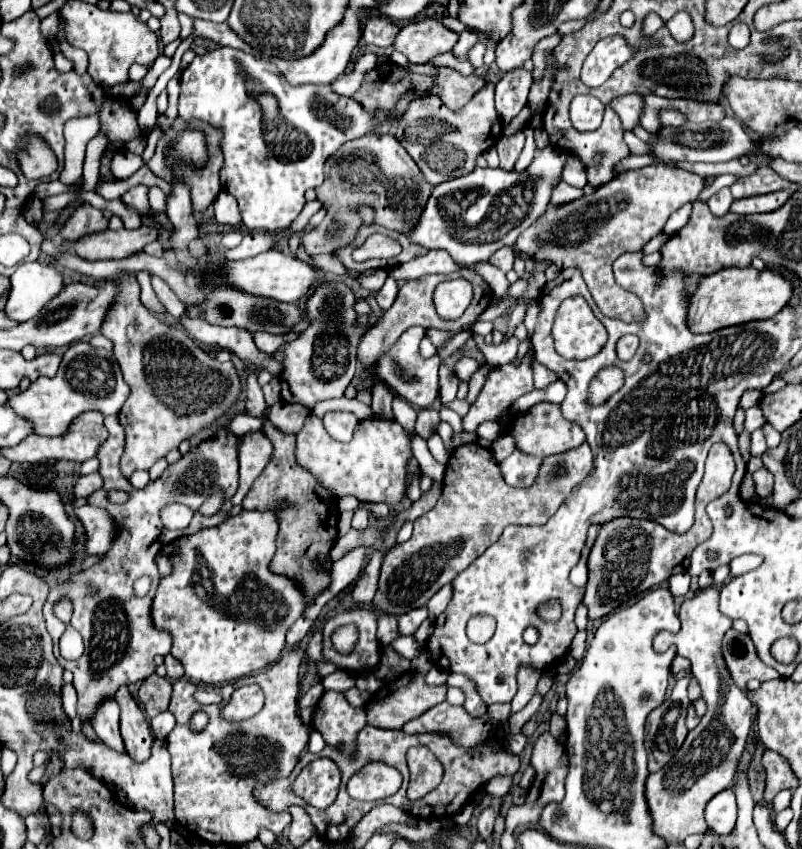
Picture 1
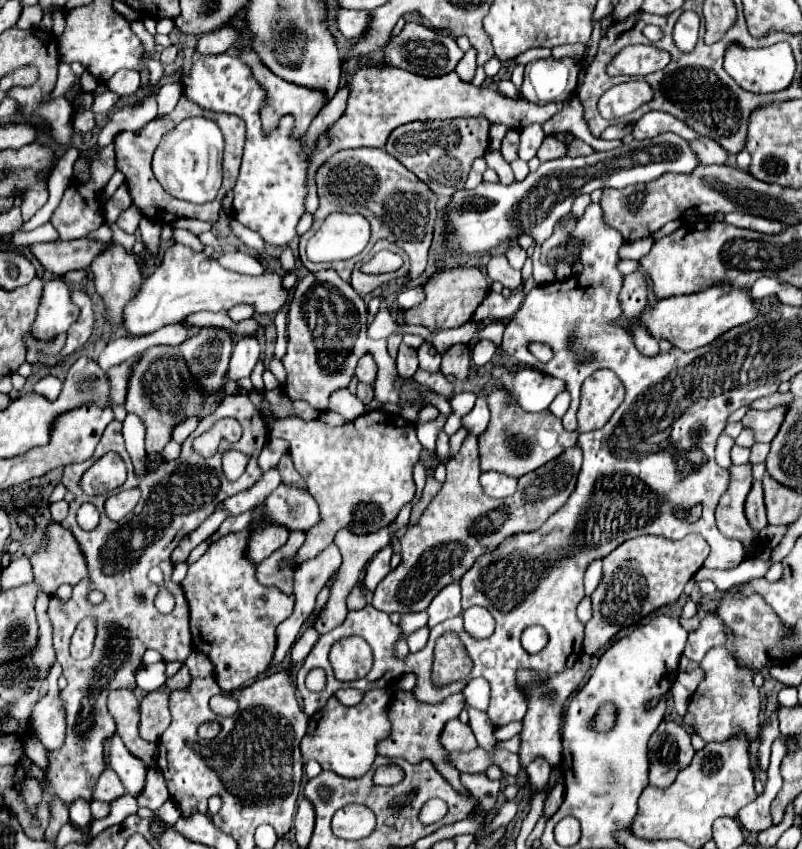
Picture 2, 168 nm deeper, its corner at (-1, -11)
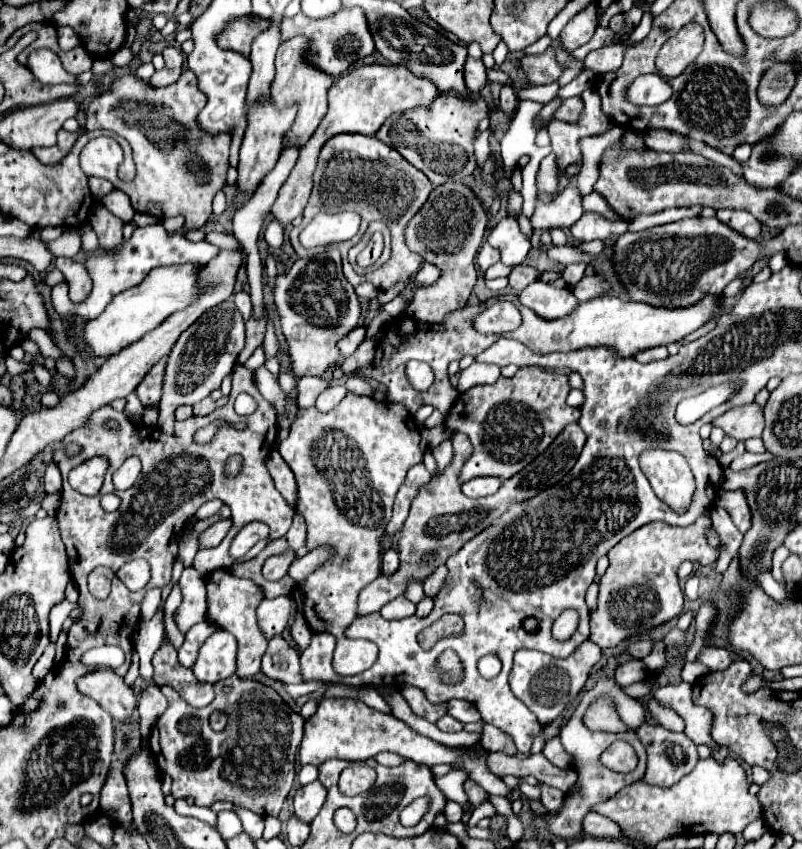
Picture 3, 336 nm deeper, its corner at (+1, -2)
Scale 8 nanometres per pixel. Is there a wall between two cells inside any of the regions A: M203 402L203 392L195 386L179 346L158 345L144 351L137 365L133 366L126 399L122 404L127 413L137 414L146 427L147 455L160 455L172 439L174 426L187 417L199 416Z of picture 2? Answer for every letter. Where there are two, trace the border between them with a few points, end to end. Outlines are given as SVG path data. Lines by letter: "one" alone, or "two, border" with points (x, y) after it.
A: one

